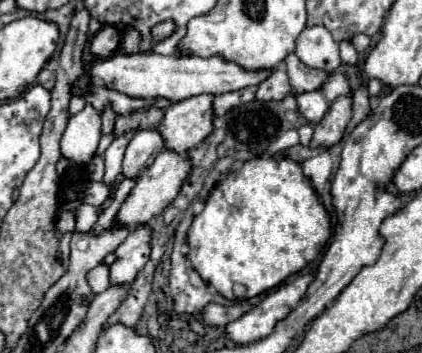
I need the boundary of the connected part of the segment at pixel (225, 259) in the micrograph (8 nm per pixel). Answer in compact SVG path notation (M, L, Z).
M287 156L253 158L227 174L211 192L201 214L195 216L189 228L189 260L193 268L227 300L249 300L267 290L273 290L289 276L301 272L313 262L331 238L329 212L319 194L303 174L299 162Z

